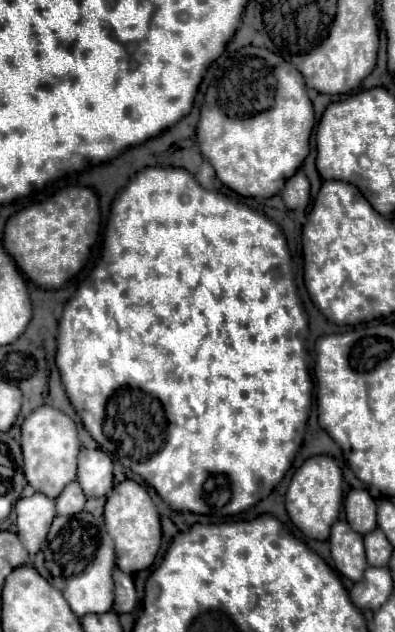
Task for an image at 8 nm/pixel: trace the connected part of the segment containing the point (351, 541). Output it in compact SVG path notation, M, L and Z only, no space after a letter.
M338 521L332 525L332 533L328 541L336 569L352 581L362 579L362 571L366 569L362 535L352 531L346 521Z

